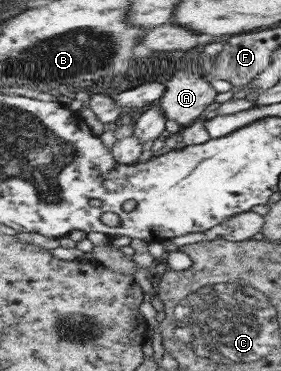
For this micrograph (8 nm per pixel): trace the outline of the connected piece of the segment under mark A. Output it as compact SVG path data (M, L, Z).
M183 71L165 84L165 95L156 105L164 111L167 119L176 121L181 130L215 106L213 101L217 91L201 75Z

